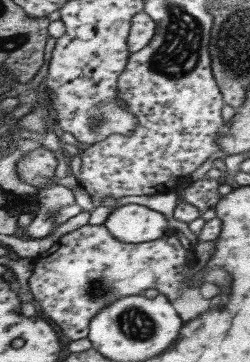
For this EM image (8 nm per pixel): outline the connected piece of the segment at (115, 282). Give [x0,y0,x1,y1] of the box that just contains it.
[27,224,194,341]

